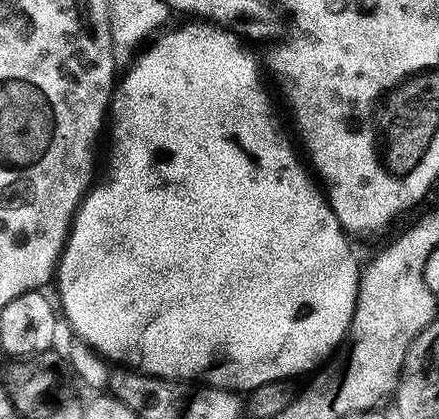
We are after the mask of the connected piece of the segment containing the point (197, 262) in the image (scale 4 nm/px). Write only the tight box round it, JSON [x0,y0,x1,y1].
[56,20,359,392]

